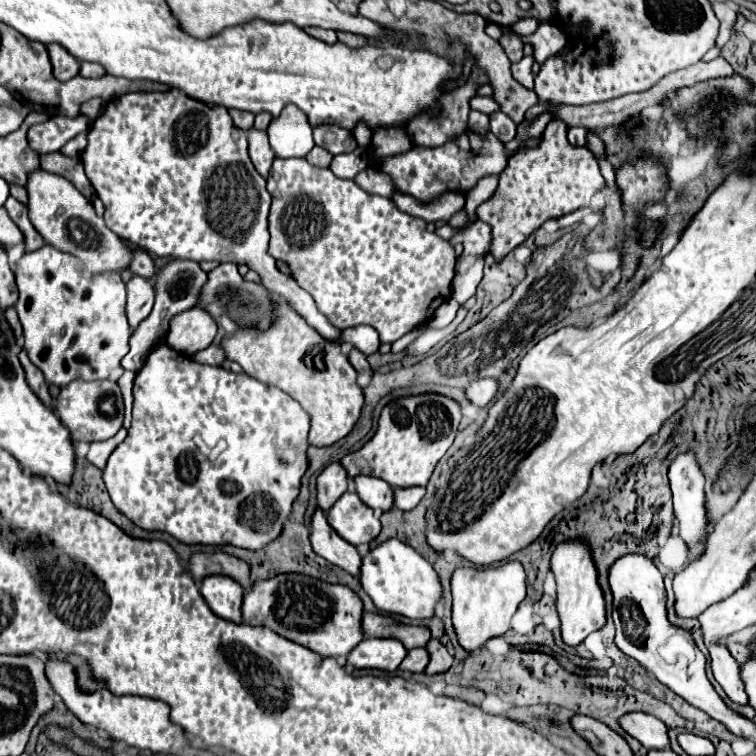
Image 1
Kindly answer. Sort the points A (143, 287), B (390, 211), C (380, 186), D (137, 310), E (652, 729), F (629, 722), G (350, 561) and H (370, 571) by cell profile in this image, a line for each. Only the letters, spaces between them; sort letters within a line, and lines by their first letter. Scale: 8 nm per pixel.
A D
B
C
E F
G
H

